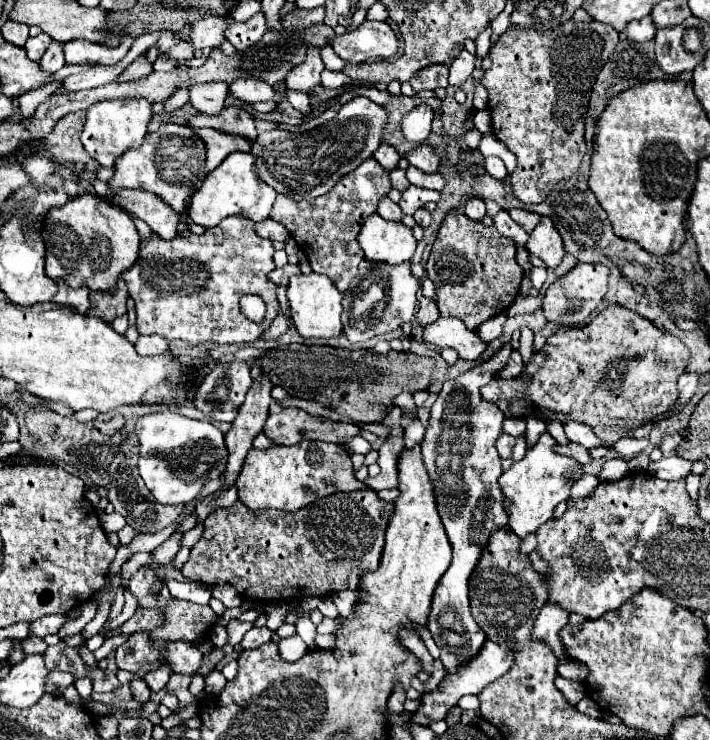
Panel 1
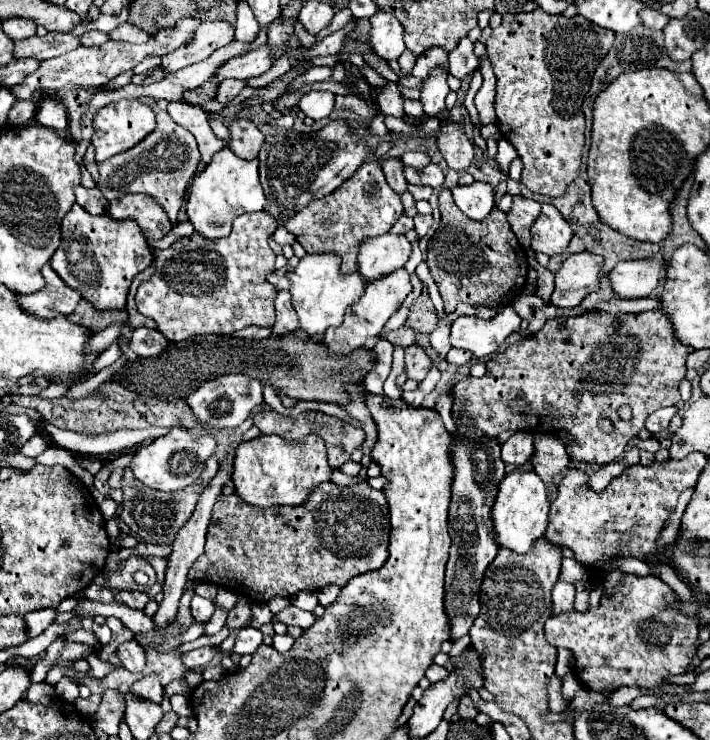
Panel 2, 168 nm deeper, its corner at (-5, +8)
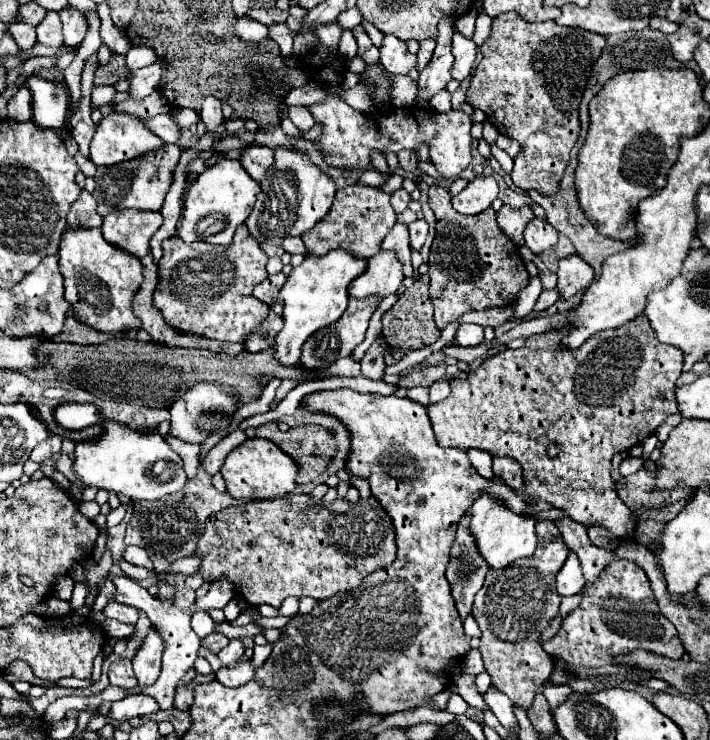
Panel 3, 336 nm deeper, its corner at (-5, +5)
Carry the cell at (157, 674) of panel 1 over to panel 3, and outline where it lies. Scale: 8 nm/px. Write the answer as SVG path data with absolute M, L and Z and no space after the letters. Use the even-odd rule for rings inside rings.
M133 693L111 705L111 711L107 713L107 721L109 723L129 721L133 717L145 717L149 713L155 713L157 709L159 709L159 705L153 697L143 695L143 693Z

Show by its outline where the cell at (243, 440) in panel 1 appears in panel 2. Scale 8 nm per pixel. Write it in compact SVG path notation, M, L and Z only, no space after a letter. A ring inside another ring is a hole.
M227 454L225 460L223 460L223 464L221 464L221 468L219 468L219 472L217 472L217 476L215 476L215 478L211 480L211 484L201 492L201 498L199 498L199 502L197 502L195 512L193 512L191 518L185 522L185 526L179 530L179 534L175 536L173 552L171 552L171 560L169 560L169 564L167 564L167 572L165 572L165 588L163 588L165 598L163 598L163 602L159 604L157 614L153 616L155 624L159 626L159 630L165 630L165 626L169 626L169 622L171 622L173 616L177 614L177 604L179 604L179 600L181 600L183 586L185 586L185 582L187 582L187 572L189 572L189 568L193 566L193 562L203 554L205 536L207 536L207 526L209 526L209 522L211 522L213 506L215 506L217 498L221 496L223 486L231 480L231 476L233 476L233 456Z

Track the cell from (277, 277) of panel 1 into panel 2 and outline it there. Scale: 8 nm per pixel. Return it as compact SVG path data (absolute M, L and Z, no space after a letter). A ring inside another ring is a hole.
M275 270L267 276L267 280L277 288L277 290L289 290L289 278L285 270Z

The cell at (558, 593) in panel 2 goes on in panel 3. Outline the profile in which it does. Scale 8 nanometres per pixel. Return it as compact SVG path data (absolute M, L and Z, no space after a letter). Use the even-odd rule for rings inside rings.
M571 551L565 565L557 573L557 591L563 597L571 597L571 595L577 595L583 585L585 585L585 577L581 573L579 557L577 557L577 553Z

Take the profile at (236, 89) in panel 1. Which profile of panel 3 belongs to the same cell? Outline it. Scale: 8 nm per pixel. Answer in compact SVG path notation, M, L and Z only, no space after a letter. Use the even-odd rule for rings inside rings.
M215 97L205 99L199 115L201 115L201 121L205 123L205 131L207 133L215 133L217 131L217 121L223 119L223 115L221 115L221 101L215 99Z

